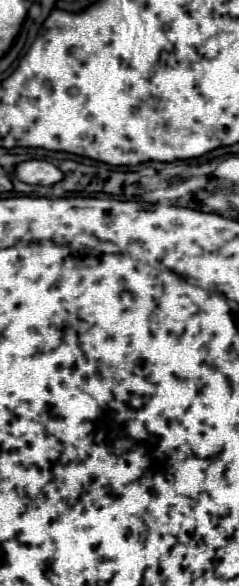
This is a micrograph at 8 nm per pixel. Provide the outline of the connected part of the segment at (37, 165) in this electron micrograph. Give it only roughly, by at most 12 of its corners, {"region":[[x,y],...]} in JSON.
{"region":[[46,160],[16,166],[26,184],[56,184],[64,172]]}

